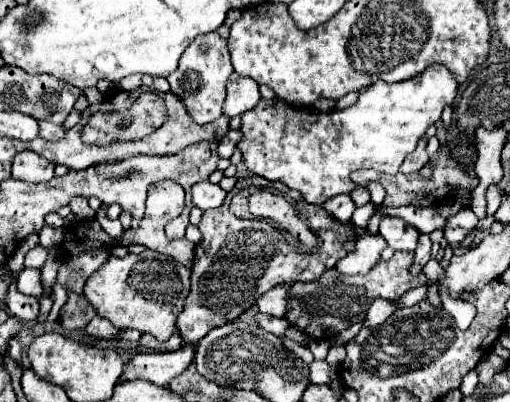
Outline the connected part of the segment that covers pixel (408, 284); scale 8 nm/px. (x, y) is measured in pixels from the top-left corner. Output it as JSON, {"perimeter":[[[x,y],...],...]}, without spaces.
{"perimeter":[[[395,251],[395,255],[387,261],[379,261],[375,269],[371,269],[367,275],[343,275],[337,269],[329,269],[321,275],[321,279],[313,283],[293,283],[291,293],[293,293],[293,303],[291,309],[287,311],[285,319],[295,327],[299,327],[303,333],[309,337],[317,339],[329,339],[335,333],[351,327],[353,323],[359,323],[365,319],[365,313],[369,309],[369,303],[377,297],[393,301],[401,297],[405,291],[413,287],[423,287],[427,283],[425,273],[413,275],[411,267],[415,261],[415,253],[401,253]]]}

